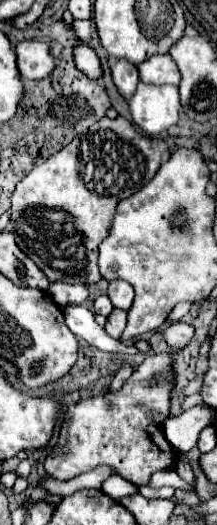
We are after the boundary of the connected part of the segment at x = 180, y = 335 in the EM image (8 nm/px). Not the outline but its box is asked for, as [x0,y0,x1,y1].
[43,322,193,486]

